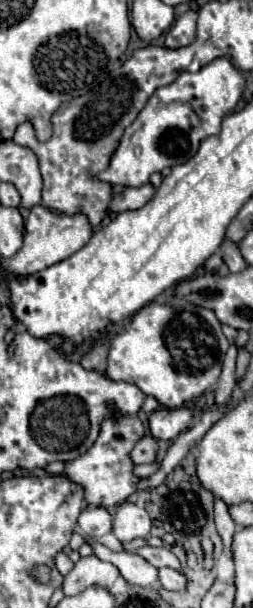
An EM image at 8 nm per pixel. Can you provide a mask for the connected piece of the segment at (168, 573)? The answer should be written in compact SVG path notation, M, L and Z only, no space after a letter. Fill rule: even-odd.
M159 568L159 580L161 580L161 586L165 590L175 590L175 592L183 592L185 586L187 586L187 578L173 570L173 568Z

